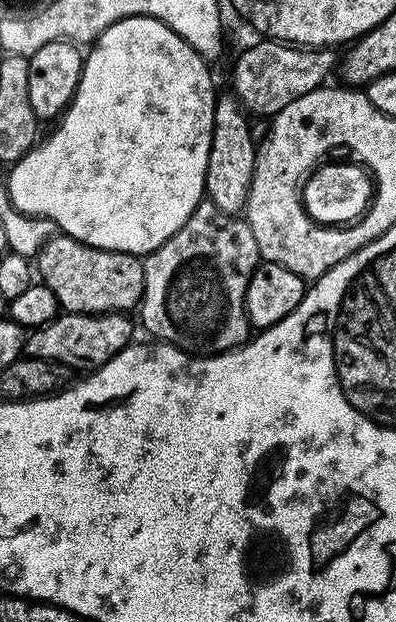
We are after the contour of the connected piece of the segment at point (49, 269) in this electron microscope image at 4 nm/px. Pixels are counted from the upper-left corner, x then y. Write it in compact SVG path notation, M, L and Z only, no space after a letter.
M57 235L45 242L34 257L34 269L43 285L54 291L65 313L128 313L139 306L144 295L144 267L137 254L90 247L72 237Z

